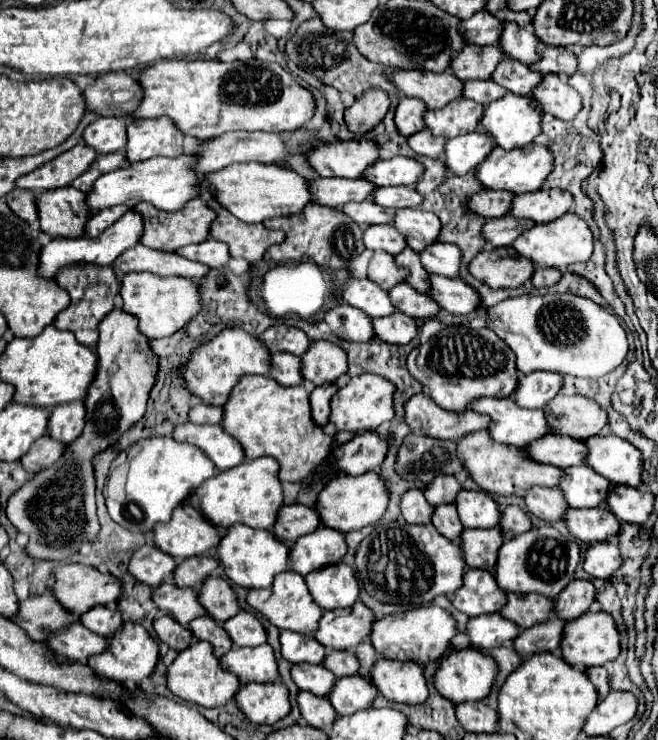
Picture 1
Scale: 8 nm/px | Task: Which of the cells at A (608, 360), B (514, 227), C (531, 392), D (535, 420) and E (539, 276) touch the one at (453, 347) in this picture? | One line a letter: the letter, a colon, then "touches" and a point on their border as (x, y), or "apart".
A: touches (507, 346)
B: apart
C: touches (516, 384)
D: touches (488, 396)
E: apart

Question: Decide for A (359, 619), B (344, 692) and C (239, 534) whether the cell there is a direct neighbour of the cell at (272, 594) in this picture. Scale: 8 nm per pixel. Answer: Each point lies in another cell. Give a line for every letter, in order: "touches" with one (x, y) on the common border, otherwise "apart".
A: touches (316, 621)
B: apart
C: touches (272, 581)

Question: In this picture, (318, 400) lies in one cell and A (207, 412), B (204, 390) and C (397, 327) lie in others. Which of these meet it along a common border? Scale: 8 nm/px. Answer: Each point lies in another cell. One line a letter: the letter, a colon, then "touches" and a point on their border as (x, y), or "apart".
A: apart
B: apart
C: apart

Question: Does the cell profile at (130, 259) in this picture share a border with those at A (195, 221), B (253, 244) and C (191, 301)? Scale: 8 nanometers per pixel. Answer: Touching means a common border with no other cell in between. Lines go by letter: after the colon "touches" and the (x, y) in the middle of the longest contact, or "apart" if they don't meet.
A: touches (155, 248)
B: apart
C: touches (161, 276)

